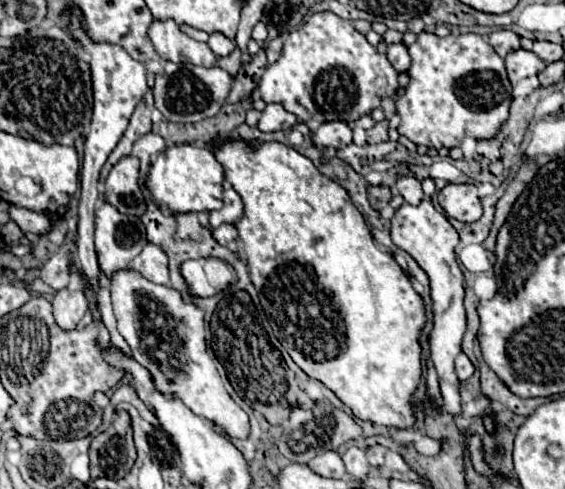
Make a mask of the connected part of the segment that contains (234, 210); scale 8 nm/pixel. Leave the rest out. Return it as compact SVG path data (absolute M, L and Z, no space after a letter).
M234 188L224 190L224 206L220 210L212 210L208 214L210 228L218 228L220 224L236 224L244 216L244 204L240 194Z

